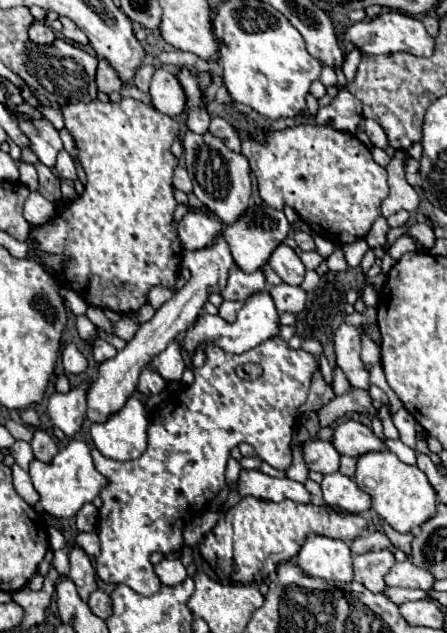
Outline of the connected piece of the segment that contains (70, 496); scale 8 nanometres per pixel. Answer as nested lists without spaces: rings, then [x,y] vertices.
[[[72,440],[64,450],[60,450],[54,456],[54,460],[50,464],[42,464],[42,462],[34,460],[30,464],[30,478],[32,478],[36,492],[40,494],[40,502],[36,504],[36,510],[48,512],[56,518],[76,516],[76,512],[84,504],[94,502],[94,498],[100,496],[100,492],[108,486],[106,476],[102,476],[92,462],[88,444],[80,442],[80,440]]]

